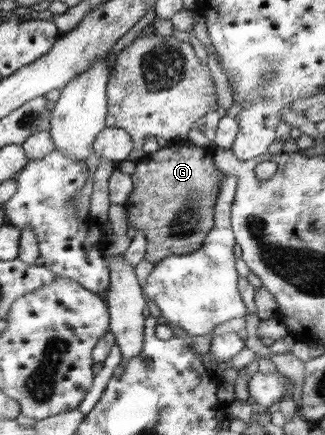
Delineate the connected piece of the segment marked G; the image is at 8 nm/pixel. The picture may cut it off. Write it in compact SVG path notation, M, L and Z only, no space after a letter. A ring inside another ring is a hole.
M176 140L163 142L158 151L136 161L136 169L131 175L133 188L123 206L128 213L127 225L135 227L136 232L145 233L146 261L156 264L168 256L188 255L203 247L208 231L215 227L214 212L220 196L221 183L226 176L216 169L214 160L212 153L206 151L206 147L194 147L193 143Z

